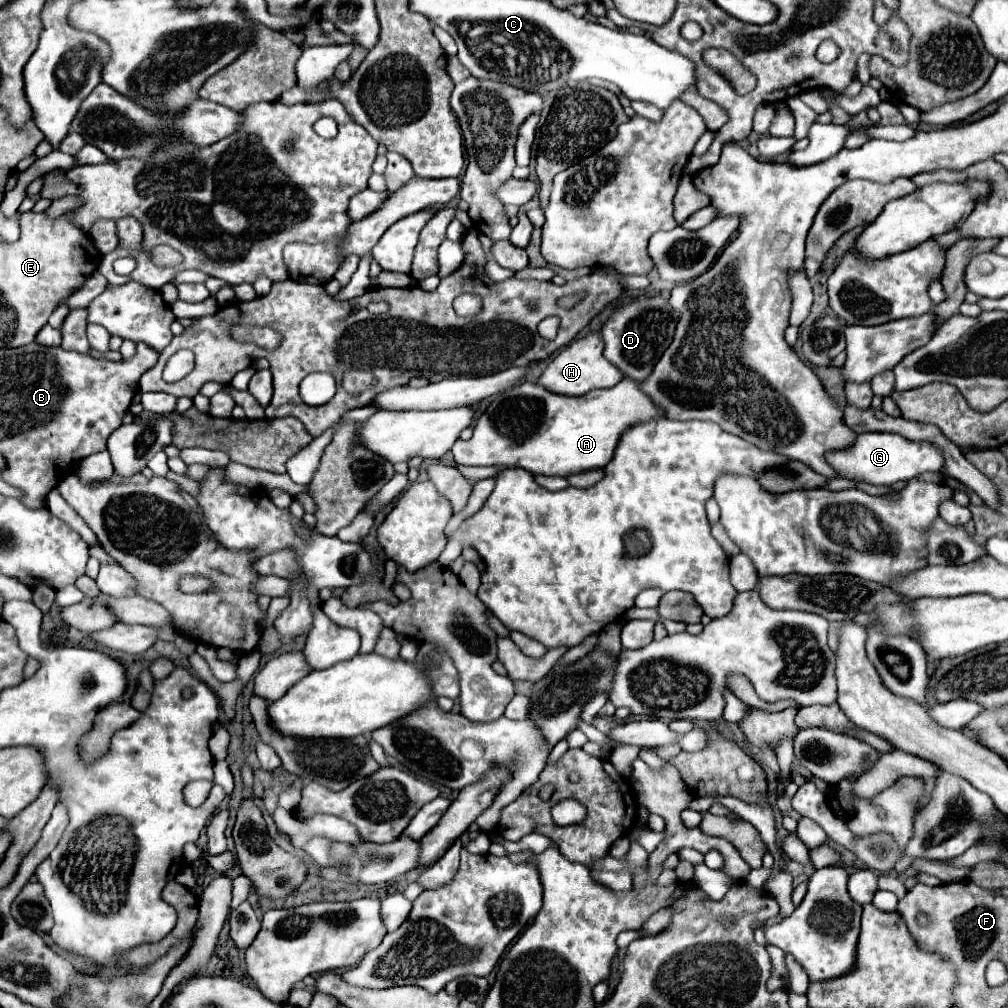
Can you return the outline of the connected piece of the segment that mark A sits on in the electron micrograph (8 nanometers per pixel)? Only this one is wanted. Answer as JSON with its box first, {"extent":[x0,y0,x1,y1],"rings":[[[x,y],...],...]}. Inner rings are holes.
{"extent":[452,378,664,476],"rings":[[[622,378],[620,384],[608,390],[592,390],[586,396],[574,398],[574,396],[560,396],[544,390],[538,384],[532,382],[520,382],[518,386],[510,388],[508,392],[496,394],[488,406],[488,410],[478,418],[474,436],[464,442],[458,440],[452,446],[454,460],[462,466],[490,466],[490,464],[514,464],[520,466],[532,474],[546,474],[546,476],[568,476],[576,472],[584,472],[590,468],[604,468],[612,456],[614,450],[622,438],[622,434],[648,420],[664,418],[664,410],[656,406],[648,394],[642,394],[638,382],[630,378]]]}

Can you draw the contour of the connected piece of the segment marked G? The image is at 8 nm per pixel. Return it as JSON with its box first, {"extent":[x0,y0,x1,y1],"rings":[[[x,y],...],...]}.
{"extent":[826,432,944,486],"rings":[[[888,432],[858,434],[852,448],[830,452],[826,454],[826,458],[842,478],[854,482],[880,484],[880,486],[882,484],[890,486],[900,480],[910,480],[922,472],[940,472],[944,468],[944,456],[940,454],[938,446],[932,446],[930,442],[914,442],[902,438],[900,434],[888,434]]]}

